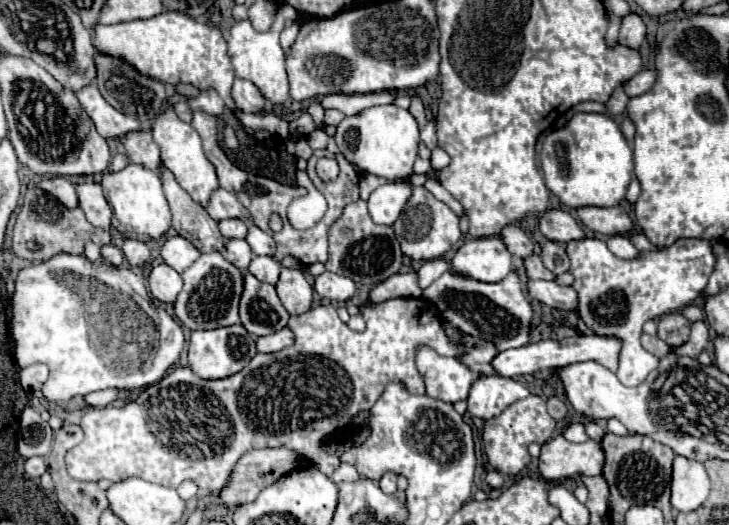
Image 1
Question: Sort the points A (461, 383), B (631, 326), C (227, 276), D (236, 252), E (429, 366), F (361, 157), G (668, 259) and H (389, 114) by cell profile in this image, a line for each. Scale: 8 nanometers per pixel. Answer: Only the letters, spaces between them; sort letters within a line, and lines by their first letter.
A E
B G
C
D
F H

